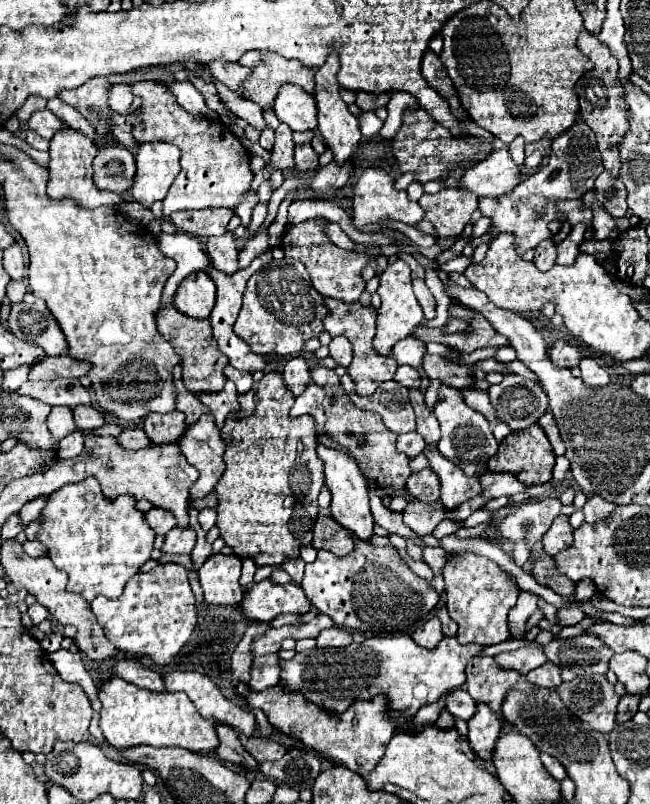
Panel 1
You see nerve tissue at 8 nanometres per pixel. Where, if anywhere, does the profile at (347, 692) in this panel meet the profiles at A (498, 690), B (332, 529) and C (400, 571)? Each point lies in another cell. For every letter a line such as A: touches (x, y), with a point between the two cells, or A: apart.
A: touches (466, 667)
B: apart
C: touches (387, 635)

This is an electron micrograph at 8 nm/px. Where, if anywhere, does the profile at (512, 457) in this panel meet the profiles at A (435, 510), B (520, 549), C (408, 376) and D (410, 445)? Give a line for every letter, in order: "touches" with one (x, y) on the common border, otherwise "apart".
A: apart
B: apart
C: apart
D: apart

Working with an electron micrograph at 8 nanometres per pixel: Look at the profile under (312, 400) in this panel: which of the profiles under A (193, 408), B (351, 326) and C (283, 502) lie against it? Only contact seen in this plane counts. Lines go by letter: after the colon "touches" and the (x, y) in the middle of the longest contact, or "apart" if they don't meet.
A: apart
B: apart
C: touches (303, 414)

